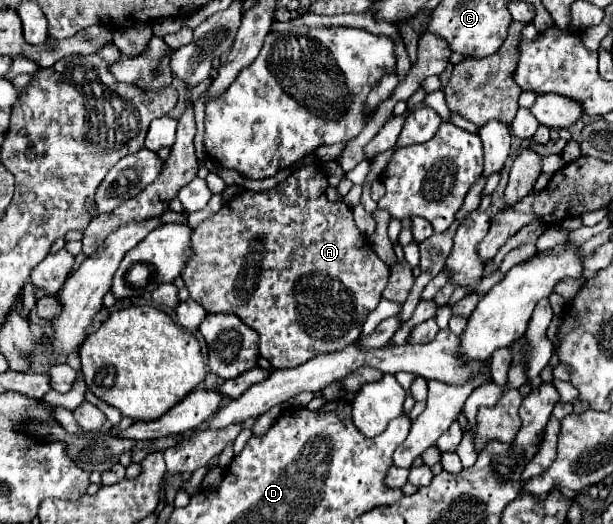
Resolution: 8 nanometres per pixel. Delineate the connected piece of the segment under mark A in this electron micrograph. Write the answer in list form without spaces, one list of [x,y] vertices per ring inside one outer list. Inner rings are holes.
[[[300,161],[294,165],[298,169],[294,173],[290,173],[276,187],[272,187],[268,191],[242,191],[232,201],[226,201],[216,215],[202,221],[192,231],[192,239],[190,239],[192,255],[190,255],[190,261],[186,263],[186,267],[182,269],[182,279],[190,291],[190,297],[194,301],[198,301],[208,313],[236,313],[246,325],[250,325],[258,333],[258,351],[264,359],[270,361],[270,365],[274,369],[298,367],[320,353],[334,353],[338,349],[344,349],[346,345],[356,343],[356,339],[362,333],[362,323],[364,323],[366,315],[380,303],[382,291],[384,291],[384,287],[388,283],[388,275],[390,275],[390,267],[378,259],[378,255],[372,251],[368,239],[358,231],[354,217],[352,217],[352,207],[348,207],[342,201],[340,203],[328,201],[328,197],[326,197],[328,177],[322,173],[322,165],[320,163],[302,165]]]

